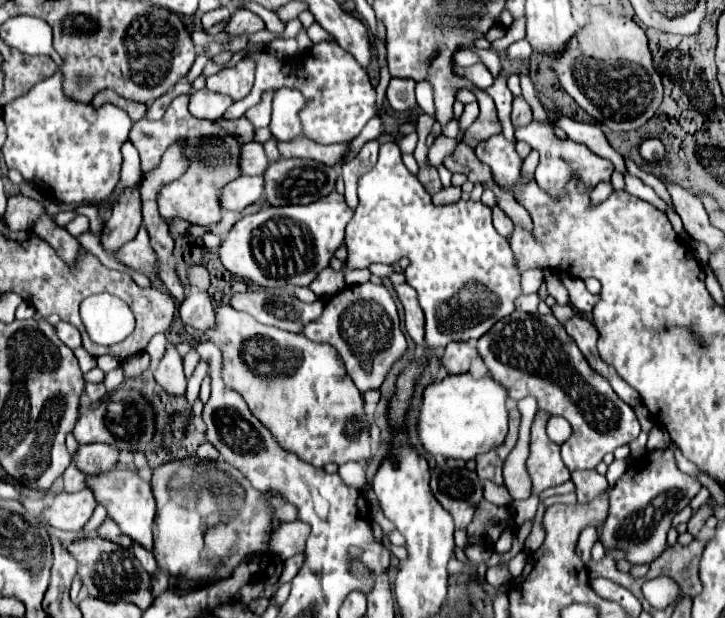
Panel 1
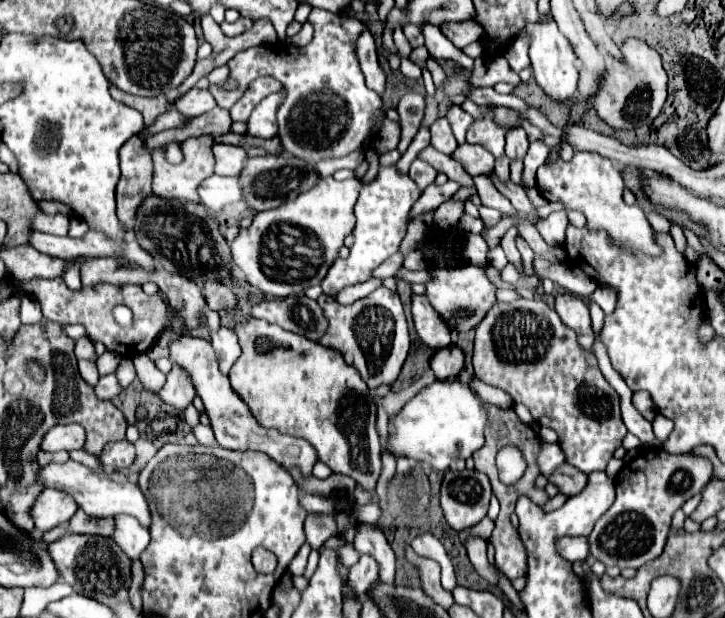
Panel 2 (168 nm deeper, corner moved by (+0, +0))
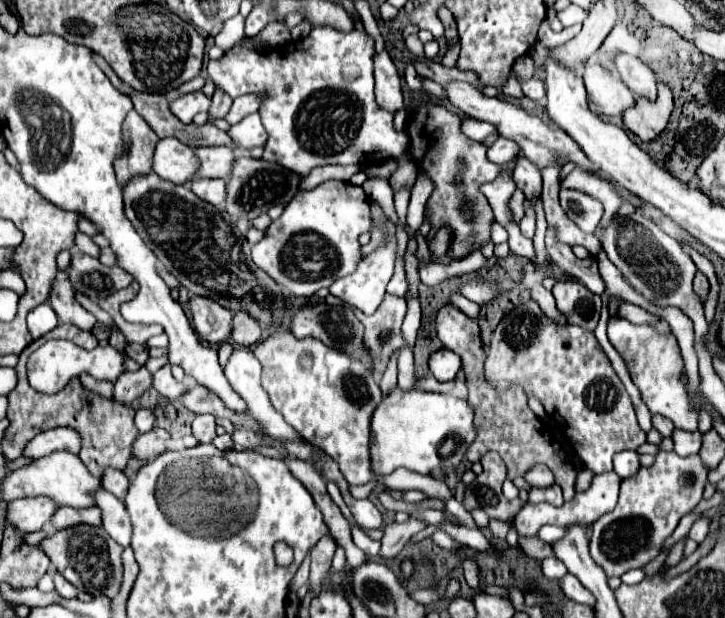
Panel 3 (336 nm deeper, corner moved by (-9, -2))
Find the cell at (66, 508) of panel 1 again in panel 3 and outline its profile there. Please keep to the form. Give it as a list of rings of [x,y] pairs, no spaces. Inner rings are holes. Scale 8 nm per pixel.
[[[21,498],[7,504],[5,524],[11,524],[17,532],[37,532],[59,508],[51,498]]]

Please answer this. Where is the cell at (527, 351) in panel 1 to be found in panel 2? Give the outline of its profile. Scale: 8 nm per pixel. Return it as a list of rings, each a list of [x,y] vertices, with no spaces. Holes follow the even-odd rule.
[[[522,298],[522,300],[510,302],[510,304],[504,304],[504,302],[496,304],[496,306],[488,312],[488,316],[484,318],[484,322],[476,328],[472,364],[474,364],[474,374],[476,374],[476,378],[480,378],[482,382],[486,382],[486,384],[490,384],[490,386],[502,388],[504,392],[508,392],[508,394],[514,398],[516,404],[524,404],[540,426],[548,426],[548,428],[556,430],[556,434],[558,434],[558,444],[560,444],[562,452],[566,454],[566,462],[572,464],[572,466],[576,466],[576,468],[578,468],[580,472],[584,472],[584,474],[590,474],[590,472],[596,472],[596,470],[606,470],[606,464],[608,464],[608,460],[612,458],[614,450],[622,444],[622,438],[628,434],[628,430],[626,430],[626,426],[624,426],[624,420],[622,420],[622,416],[620,416],[620,396],[618,396],[618,392],[606,382],[606,378],[602,376],[602,372],[600,372],[600,368],[598,368],[596,356],[594,356],[592,352],[584,352],[584,348],[580,348],[580,344],[576,342],[576,334],[574,334],[570,328],[566,328],[566,326],[562,324],[562,320],[558,318],[556,310],[550,308],[548,304],[544,304],[542,300],[524,300],[524,298]]]

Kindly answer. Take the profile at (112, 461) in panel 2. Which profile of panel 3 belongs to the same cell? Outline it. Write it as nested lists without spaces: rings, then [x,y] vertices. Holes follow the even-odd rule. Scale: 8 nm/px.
[[[153,428],[151,432],[145,432],[145,434],[141,434],[141,436],[135,440],[135,446],[133,446],[133,454],[135,454],[137,458],[153,460],[153,458],[157,458],[159,454],[163,454],[163,452],[167,450],[167,448],[165,448],[167,440],[169,440],[169,432],[165,432],[163,428]]]

